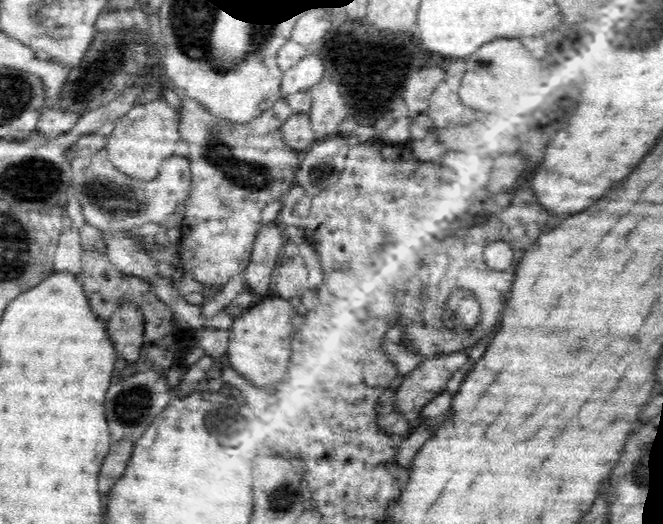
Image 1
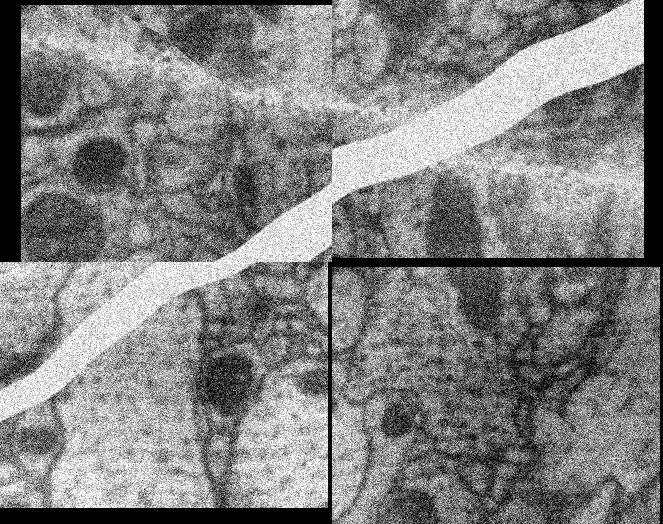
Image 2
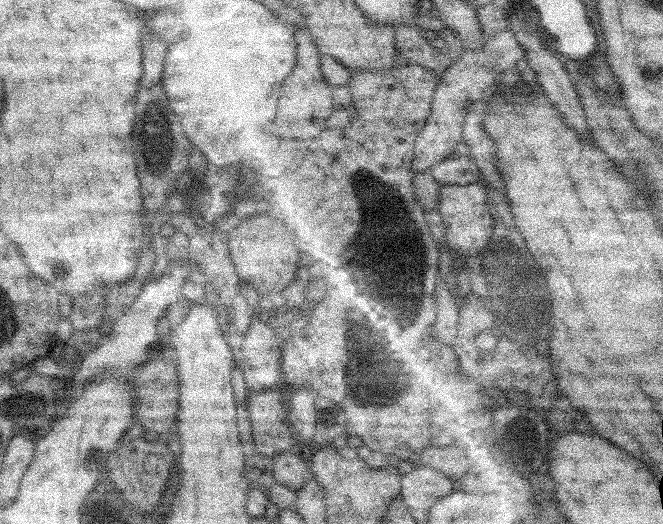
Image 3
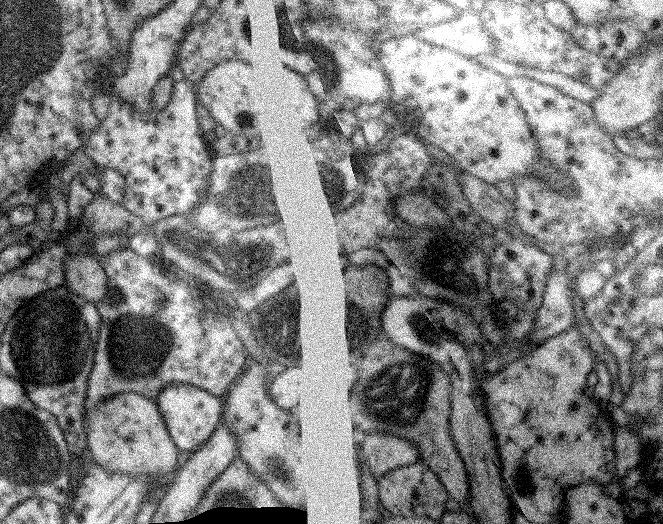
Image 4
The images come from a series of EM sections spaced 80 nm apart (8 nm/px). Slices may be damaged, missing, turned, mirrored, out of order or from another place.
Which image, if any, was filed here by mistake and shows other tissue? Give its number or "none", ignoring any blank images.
4

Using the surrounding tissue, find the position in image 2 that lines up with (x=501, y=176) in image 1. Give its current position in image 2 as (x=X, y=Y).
(x=595, y=106)

